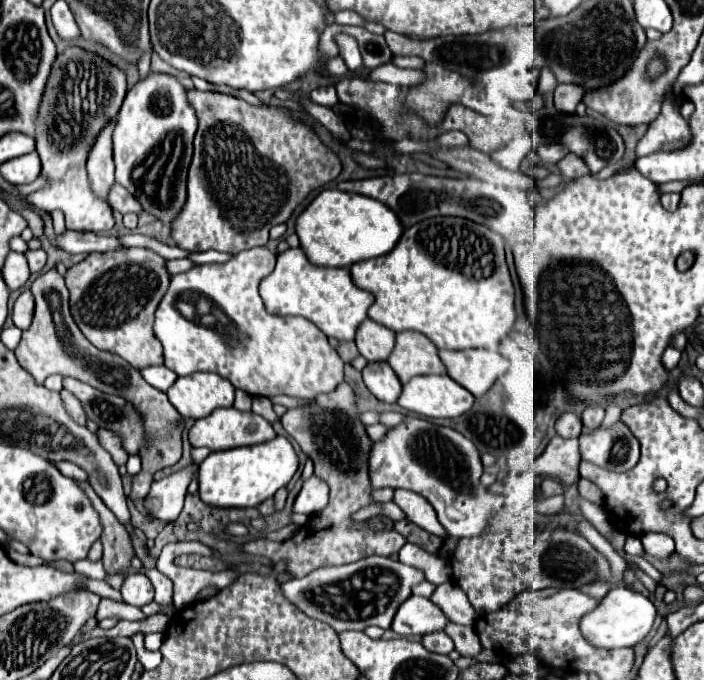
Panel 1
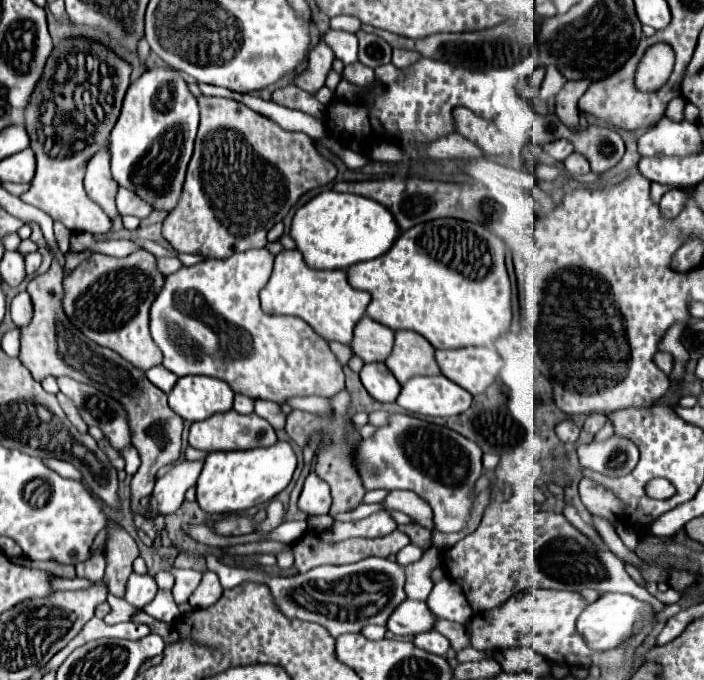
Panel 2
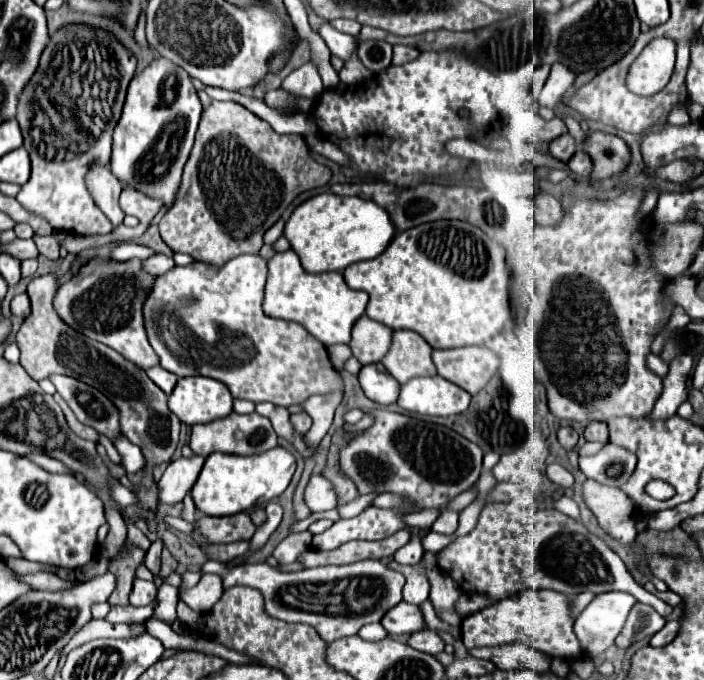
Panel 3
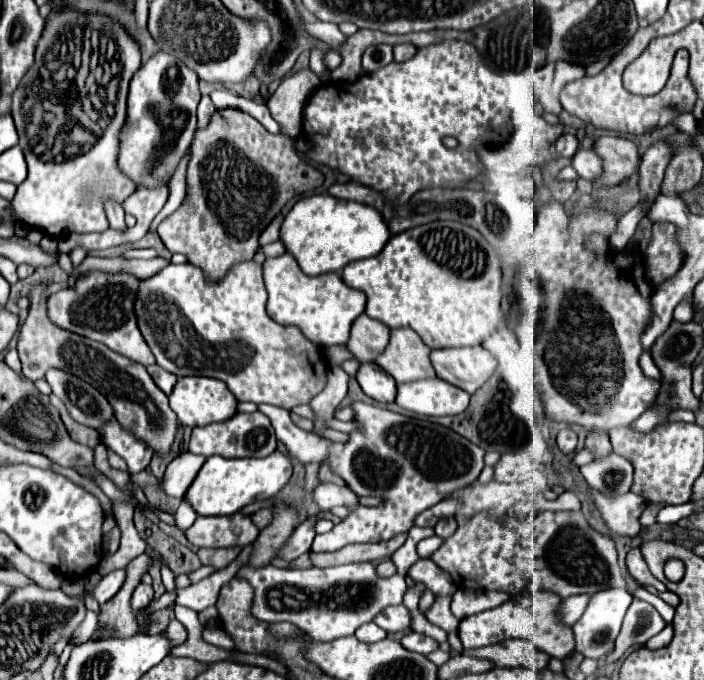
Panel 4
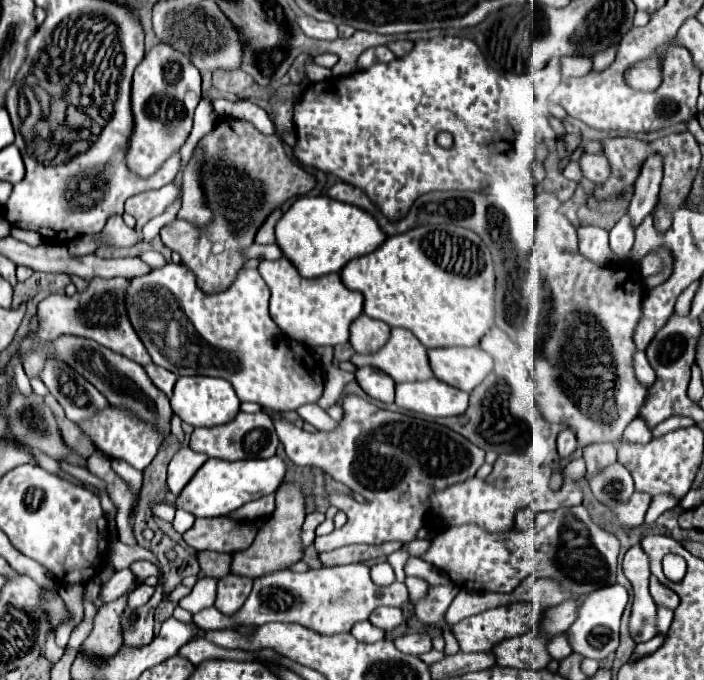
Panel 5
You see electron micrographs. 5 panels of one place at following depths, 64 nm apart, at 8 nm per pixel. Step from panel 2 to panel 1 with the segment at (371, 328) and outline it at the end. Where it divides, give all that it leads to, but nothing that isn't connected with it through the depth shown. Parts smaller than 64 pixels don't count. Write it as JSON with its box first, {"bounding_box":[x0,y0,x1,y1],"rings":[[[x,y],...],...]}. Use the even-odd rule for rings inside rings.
{"bounding_box":[356,318,394,362],"rings":[[[366,318],[356,330],[356,346],[358,352],[368,362],[382,362],[390,356],[394,348],[394,332],[370,318]]]}

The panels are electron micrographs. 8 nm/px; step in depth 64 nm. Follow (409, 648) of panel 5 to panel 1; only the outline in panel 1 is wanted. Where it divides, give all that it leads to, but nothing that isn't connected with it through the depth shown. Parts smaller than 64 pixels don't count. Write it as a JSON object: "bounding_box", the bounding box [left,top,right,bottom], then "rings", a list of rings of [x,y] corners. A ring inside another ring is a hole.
{"bounding_box":[420,632,454,654],"rings":[[[432,632],[432,634],[424,634],[420,644],[424,648],[428,648],[430,652],[436,654],[450,654],[454,650],[454,642],[444,634],[444,632]]]}

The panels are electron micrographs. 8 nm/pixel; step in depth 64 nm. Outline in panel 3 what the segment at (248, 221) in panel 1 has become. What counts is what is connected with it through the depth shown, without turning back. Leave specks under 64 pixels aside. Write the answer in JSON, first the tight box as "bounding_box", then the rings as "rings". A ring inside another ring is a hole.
{"bounding_box":[158,102,330,266],"rings":[[[212,102],[210,108],[206,108],[202,112],[202,120],[200,120],[200,126],[198,126],[198,132],[196,132],[196,140],[194,140],[194,146],[192,146],[192,152],[190,152],[190,158],[184,166],[184,174],[182,174],[182,184],[180,184],[180,192],[178,192],[178,200],[176,204],[162,216],[158,228],[160,228],[160,236],[162,240],[172,248],[172,252],[184,252],[188,256],[192,256],[196,262],[204,262],[204,264],[212,264],[212,266],[222,266],[226,264],[228,260],[232,260],[234,256],[240,256],[240,254],[258,254],[258,250],[262,248],[262,236],[264,232],[282,216],[282,212],[288,208],[288,204],[302,192],[306,190],[312,190],[312,188],[320,188],[324,184],[328,184],[330,180],[330,170],[322,164],[318,164],[316,160],[310,158],[310,152],[308,152],[308,146],[304,142],[304,138],[300,134],[276,134],[264,120],[260,120],[258,116],[254,116],[252,112],[248,112],[244,106],[236,104],[236,102]]]}

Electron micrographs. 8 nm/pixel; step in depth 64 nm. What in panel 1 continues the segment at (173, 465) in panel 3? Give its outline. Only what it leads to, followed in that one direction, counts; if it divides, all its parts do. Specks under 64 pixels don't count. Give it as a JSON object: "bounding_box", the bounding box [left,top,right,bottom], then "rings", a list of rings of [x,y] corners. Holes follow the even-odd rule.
{"bounding_box":[144,464,198,522],"rings":[[[190,464],[152,484],[150,494],[144,500],[148,514],[164,522],[174,522],[184,506],[186,488],[198,472],[198,464]]]}

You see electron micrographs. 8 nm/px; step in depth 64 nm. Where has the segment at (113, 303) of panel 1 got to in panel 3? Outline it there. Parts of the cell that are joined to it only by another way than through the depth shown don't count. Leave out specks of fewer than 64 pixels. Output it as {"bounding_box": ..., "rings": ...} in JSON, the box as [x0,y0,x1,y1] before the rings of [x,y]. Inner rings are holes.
{"bounding_box":[54,258,158,370],"rings":[[[94,258],[80,268],[80,272],[62,284],[54,296],[54,308],[60,320],[64,320],[76,332],[98,340],[112,350],[120,352],[126,360],[134,362],[142,370],[158,364],[158,356],[152,350],[142,324],[142,304],[154,284],[154,276],[142,270],[142,260],[102,260]]]}

